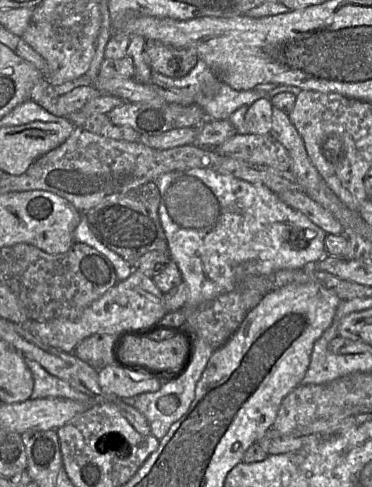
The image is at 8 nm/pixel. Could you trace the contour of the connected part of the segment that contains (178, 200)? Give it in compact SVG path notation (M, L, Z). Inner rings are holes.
M202 168L168 172L154 183L160 194L158 214L167 239L168 254L177 264L188 287L185 308L244 288L245 279L314 265L326 255L327 233L304 214L286 205L264 185Z

